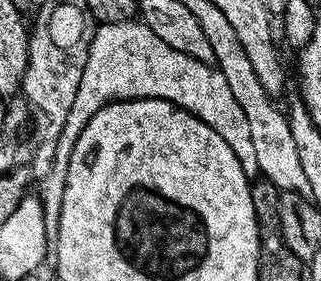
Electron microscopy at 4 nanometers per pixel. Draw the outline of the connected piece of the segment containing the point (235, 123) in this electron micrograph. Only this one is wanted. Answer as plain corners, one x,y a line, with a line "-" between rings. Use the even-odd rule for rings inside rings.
137,20
99,24
90,41
88,63
84,63
80,87
76,87
76,100
72,102
68,119
64,119
60,139
56,142
56,160
41,186
40,200
47,238
58,236
60,207
64,203
64,187
68,181
68,163
72,159
76,139
80,139
80,131
88,127
90,120
105,105
111,105
113,101
139,101
142,97
171,101
196,119
208,123
208,127
212,127
212,131
216,131
216,135
220,135
220,139
232,147
232,155
240,159
240,167
247,177
254,179
259,176
256,150
252,144
252,134
248,131
248,119
244,119
244,110
240,108
240,103
236,103
221,71
214,65
205,65
168,47
164,39
160,39
148,26

